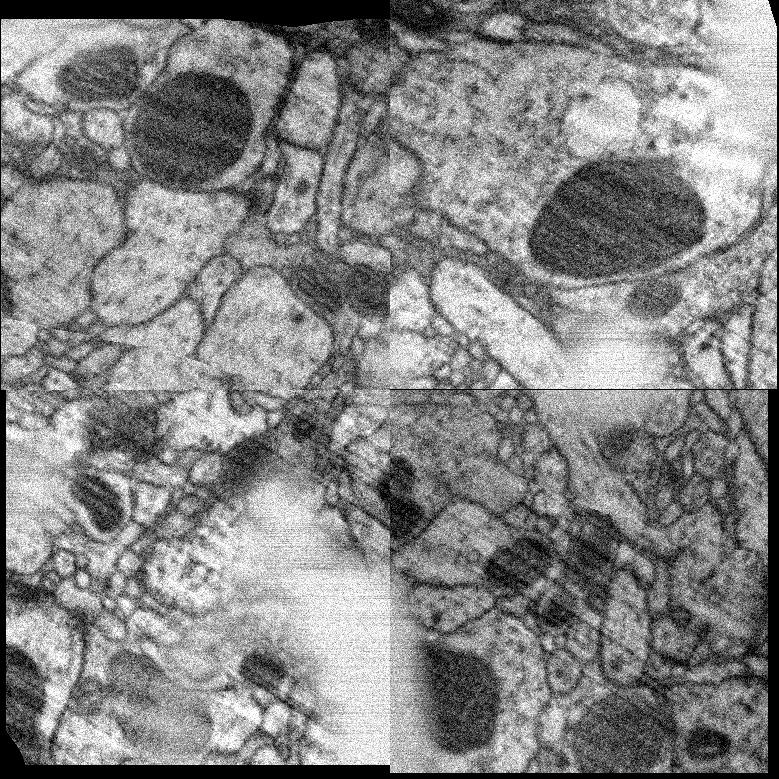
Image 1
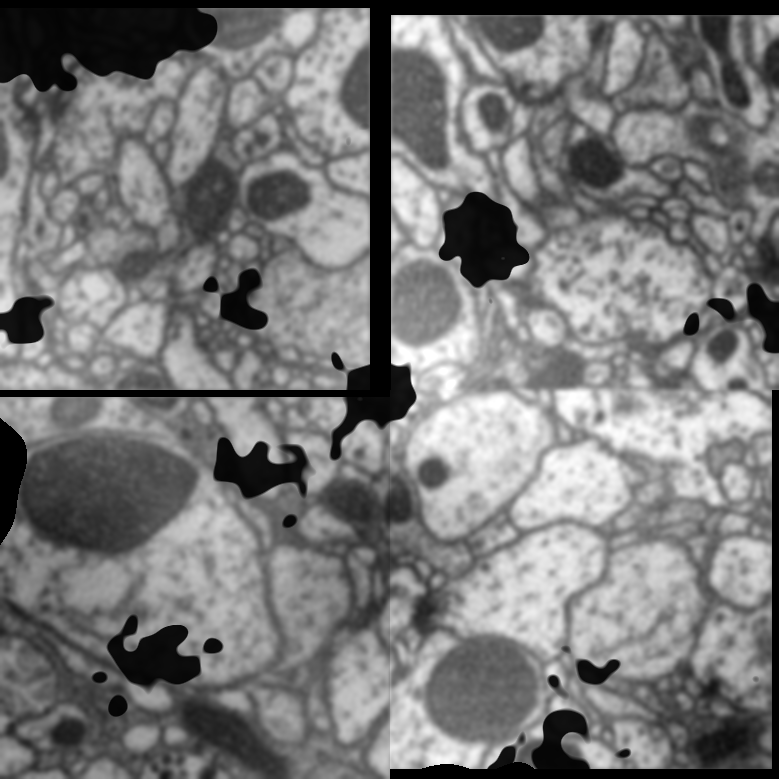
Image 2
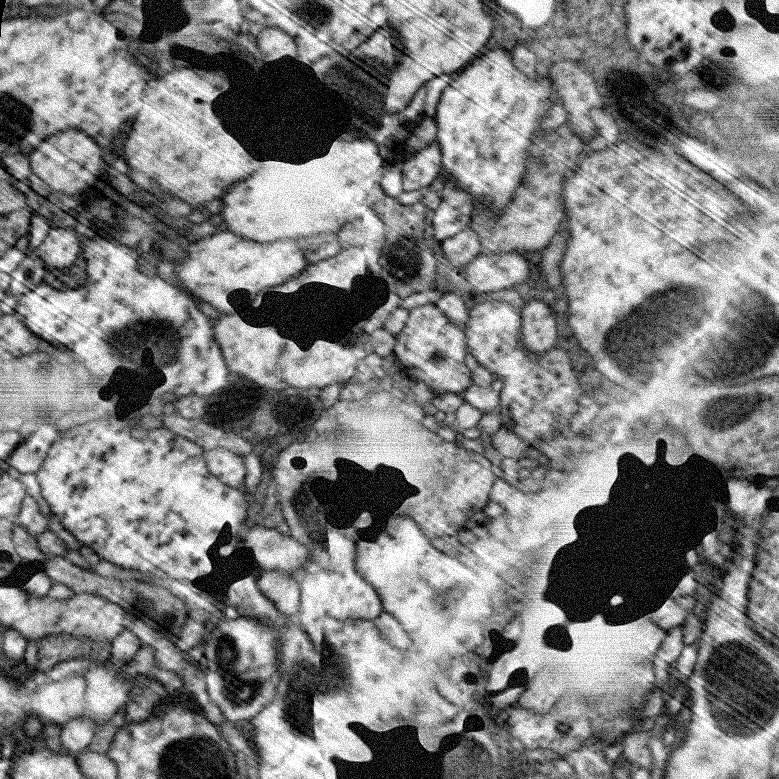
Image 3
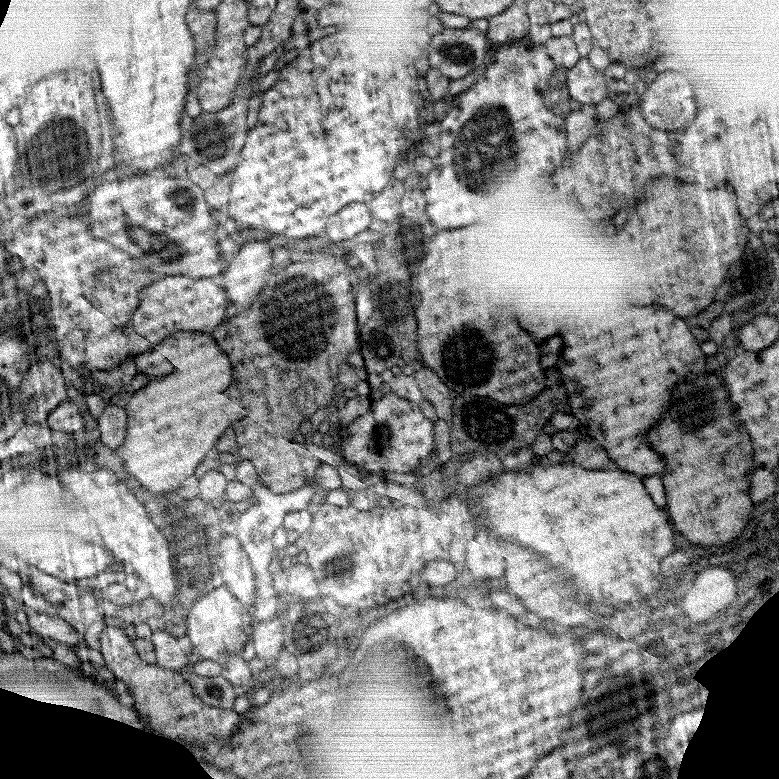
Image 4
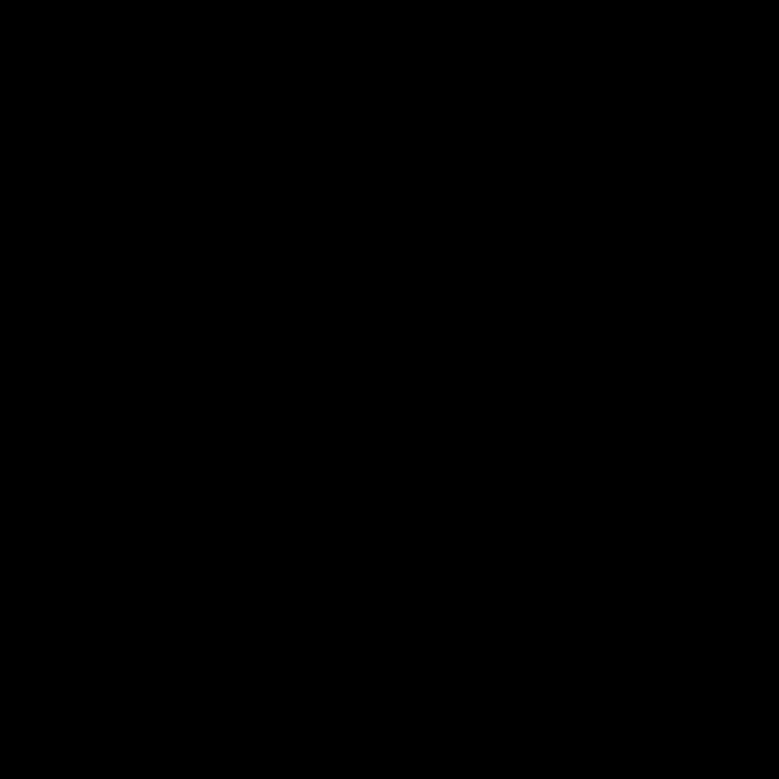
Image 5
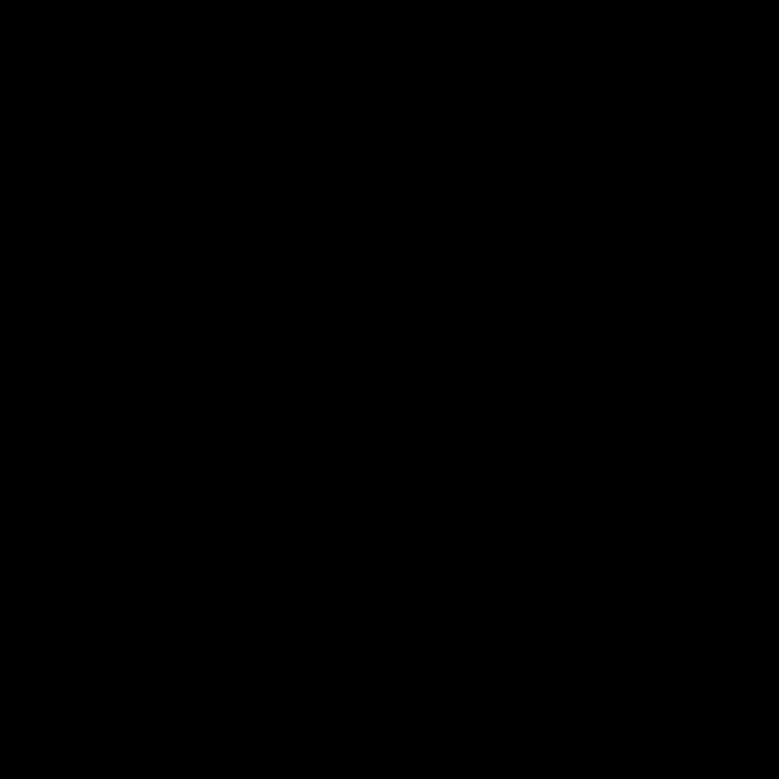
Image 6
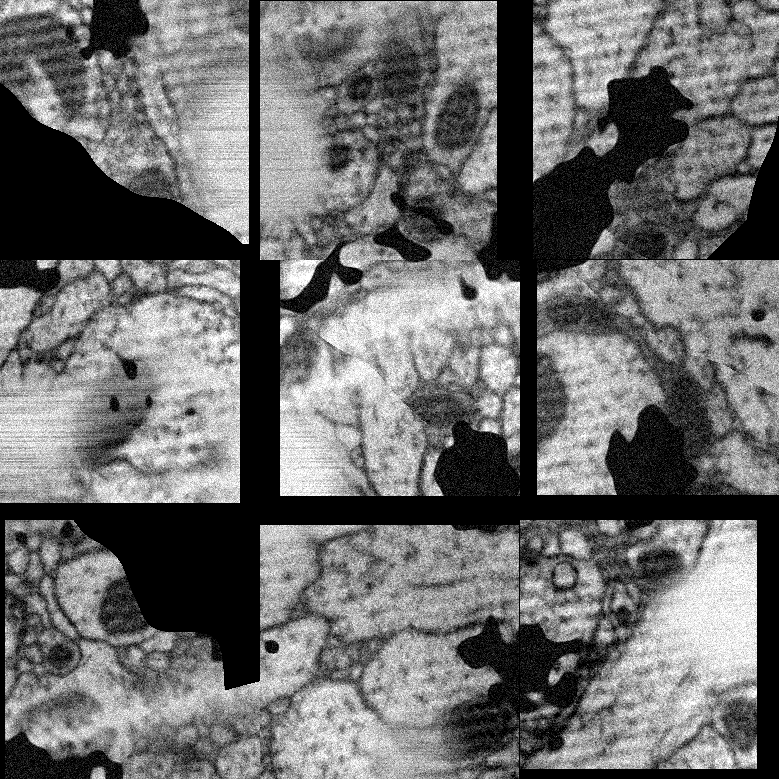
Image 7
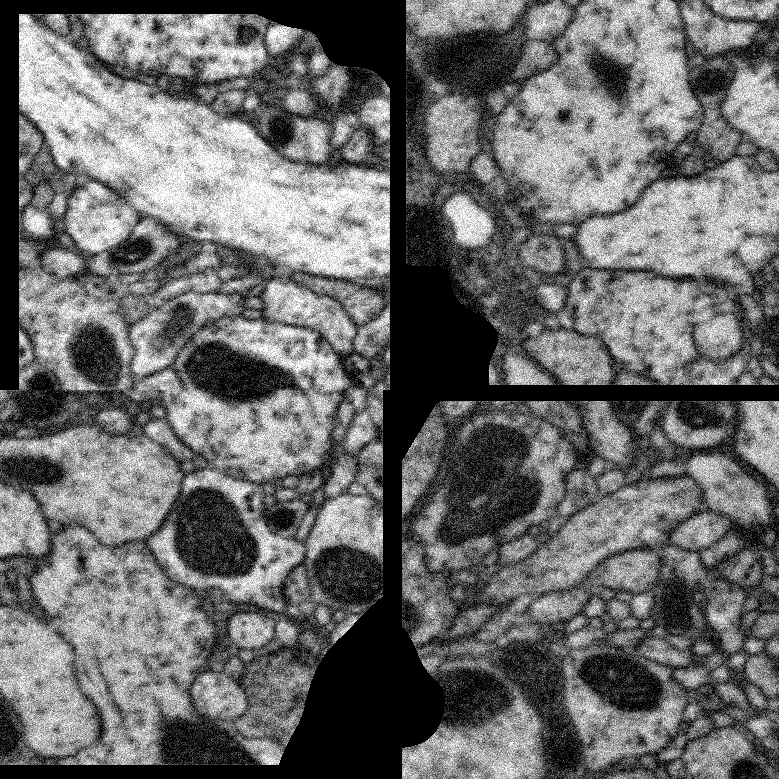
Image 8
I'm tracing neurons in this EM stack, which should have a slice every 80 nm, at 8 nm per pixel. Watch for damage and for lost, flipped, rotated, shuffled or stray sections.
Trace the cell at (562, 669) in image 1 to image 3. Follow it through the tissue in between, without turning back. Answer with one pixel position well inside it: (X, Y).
(424, 705)

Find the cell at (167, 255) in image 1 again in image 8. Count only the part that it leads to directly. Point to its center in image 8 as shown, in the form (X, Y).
(728, 225)

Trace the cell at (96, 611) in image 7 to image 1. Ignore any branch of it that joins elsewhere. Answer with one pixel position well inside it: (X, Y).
(21, 544)

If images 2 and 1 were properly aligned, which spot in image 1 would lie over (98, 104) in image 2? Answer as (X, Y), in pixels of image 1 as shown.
(733, 604)

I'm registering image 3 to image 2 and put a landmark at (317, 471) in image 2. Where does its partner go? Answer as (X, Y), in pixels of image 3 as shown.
(471, 317)

